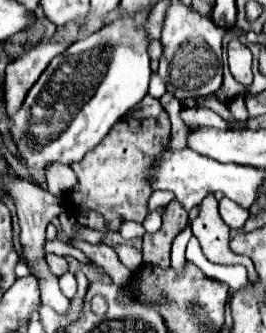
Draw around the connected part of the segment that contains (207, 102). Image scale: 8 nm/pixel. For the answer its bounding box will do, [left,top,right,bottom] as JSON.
[196,94,247,129]

